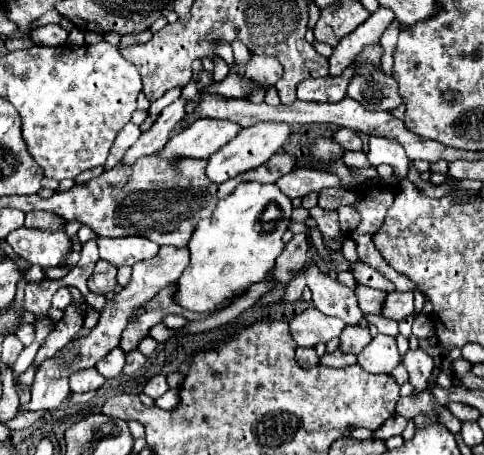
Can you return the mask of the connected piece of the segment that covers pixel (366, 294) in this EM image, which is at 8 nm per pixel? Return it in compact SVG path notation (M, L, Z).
M357 286L357 300L359 300L359 308L363 310L363 314L377 314L379 316L383 310L385 298L387 298L387 294L381 290Z

